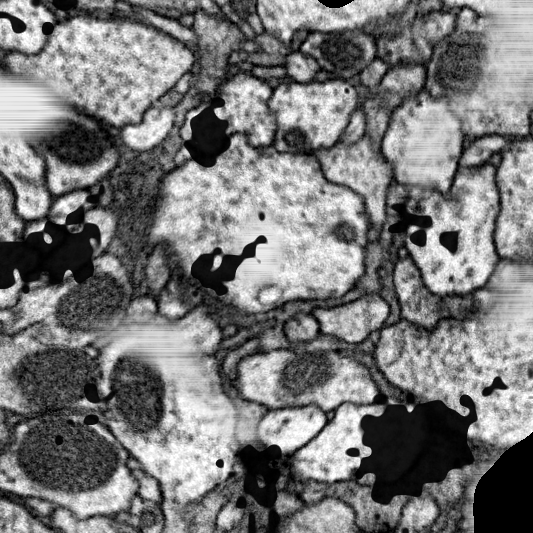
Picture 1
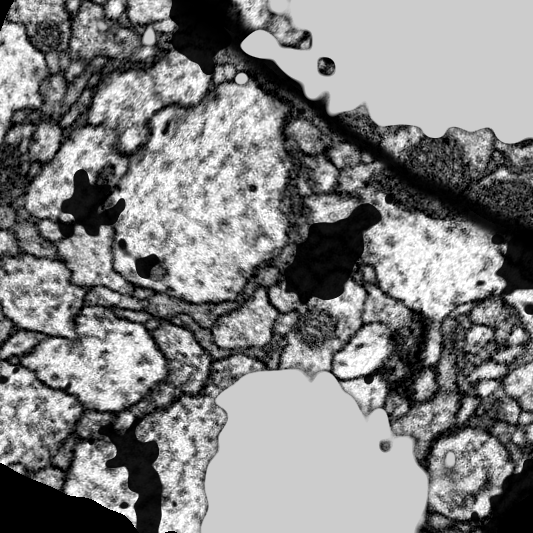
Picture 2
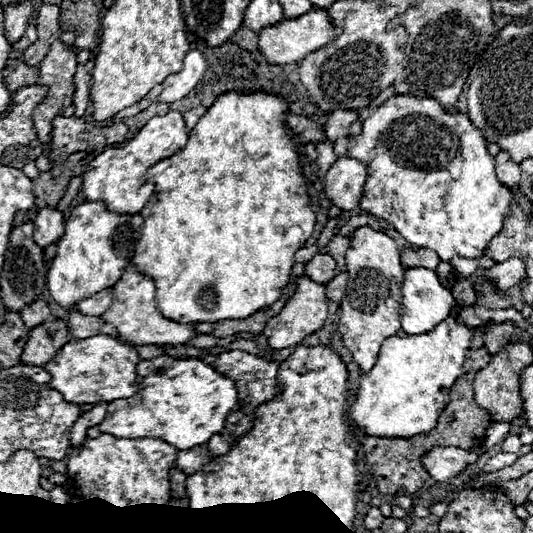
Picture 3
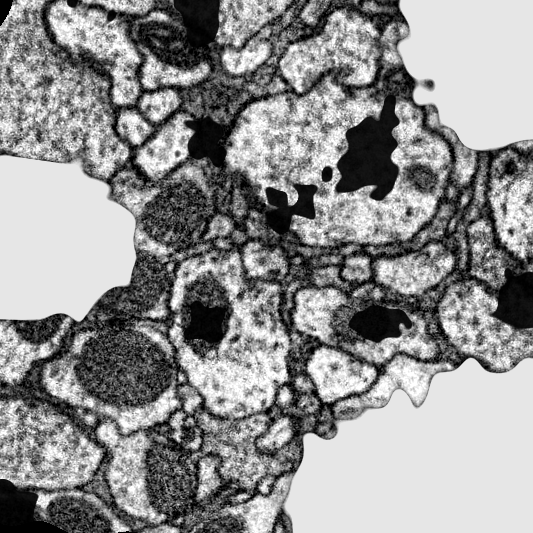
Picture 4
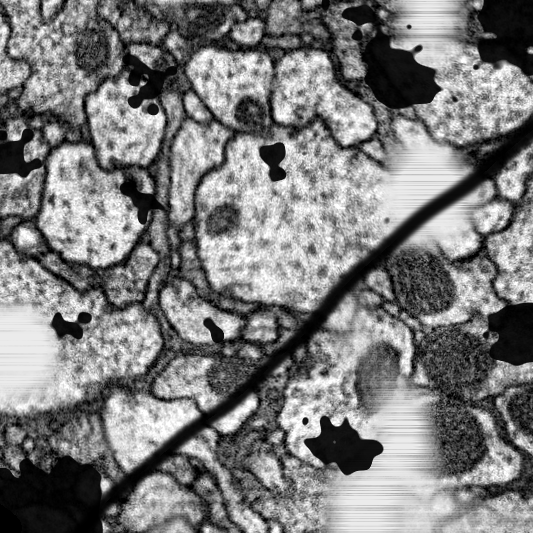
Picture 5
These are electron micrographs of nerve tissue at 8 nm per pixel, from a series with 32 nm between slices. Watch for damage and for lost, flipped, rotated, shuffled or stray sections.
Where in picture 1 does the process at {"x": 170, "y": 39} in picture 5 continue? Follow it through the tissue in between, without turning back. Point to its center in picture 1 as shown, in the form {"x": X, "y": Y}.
{"x": 371, "y": 75}

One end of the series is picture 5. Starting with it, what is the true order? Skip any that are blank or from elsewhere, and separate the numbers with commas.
5, 4, 3, 1, 2

